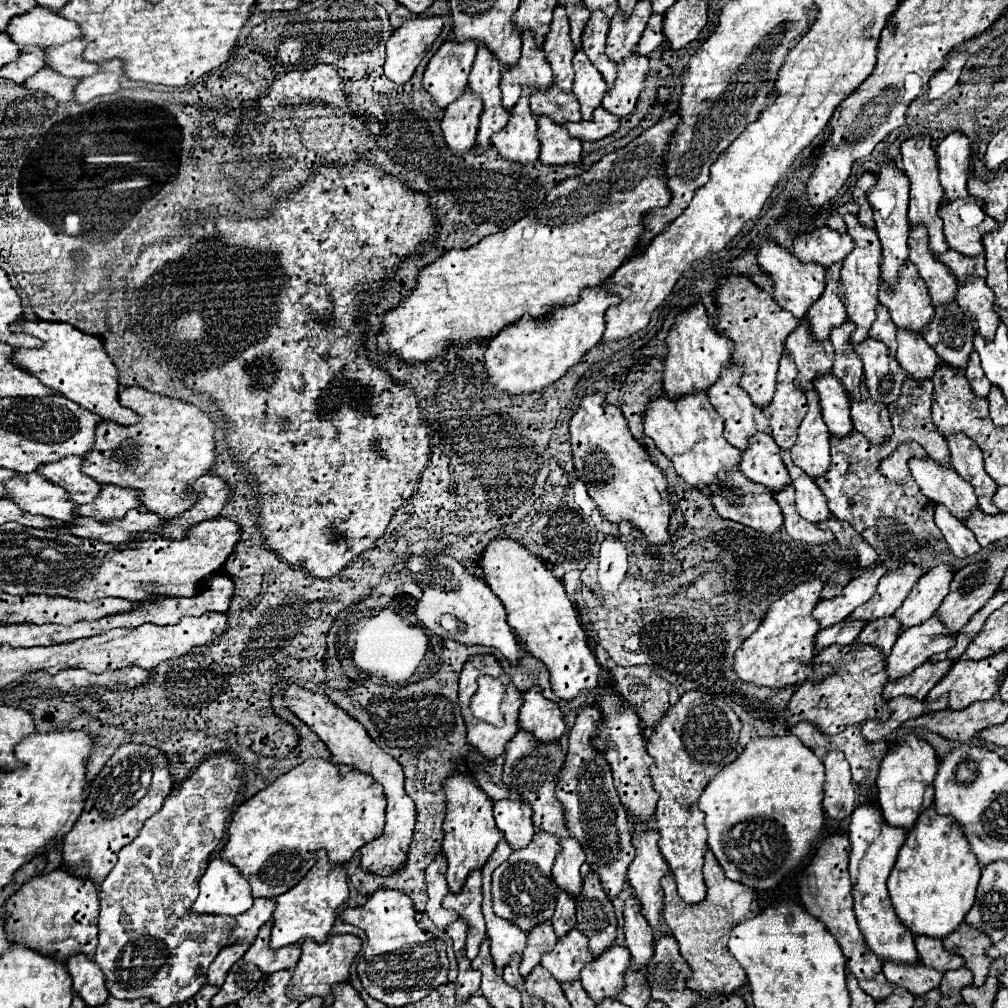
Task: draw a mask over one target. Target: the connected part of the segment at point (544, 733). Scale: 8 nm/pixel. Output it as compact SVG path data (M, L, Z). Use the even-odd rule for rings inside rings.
M531 688L523 694L523 706L519 710L519 728L533 734L537 742L559 740L565 732L565 722L559 704L541 696L539 688Z

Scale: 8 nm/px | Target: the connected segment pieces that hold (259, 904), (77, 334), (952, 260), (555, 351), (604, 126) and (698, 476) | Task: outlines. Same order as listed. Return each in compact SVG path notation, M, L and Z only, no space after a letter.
M257 898L255 904L243 916L235 918L237 926L231 932L231 936L229 936L229 944L253 942L255 936L257 936L257 932L259 932L259 928L271 920L273 910L275 910L275 902L273 900Z
M19 320L19 324L15 324L13 330L17 330L17 326L21 328L21 332L43 340L43 348L33 348L33 350L17 348L15 350L13 358L19 366L23 366L27 372L35 374L45 386L55 388L69 400L81 404L85 410L89 410L105 420L111 420L111 422L117 422L123 426L131 426L131 424L139 422L141 416L137 412L119 404L119 372L117 372L117 366L107 356L105 346L101 344L101 340L97 336L85 334L85 332L77 330L75 326L61 324L61 322Z
M947 250L943 256L939 256L939 262L943 262L955 276L959 282L977 276L977 278L985 278L987 276L987 268L985 268L985 256L977 256L977 258L969 258L963 256L955 250Z
M593 286L585 288L579 302L573 306L559 308L557 312L541 318L525 316L517 324L507 326L487 344L483 366L487 374L487 394L495 396L497 392L503 392L509 396L529 396L531 392L541 392L557 382L601 340L605 310L617 302L617 296L601 290L601 286Z
M597 108L593 114L593 120L577 122L577 124L565 124L569 134L573 138L579 138L581 142L597 142L619 128L619 118L609 114L605 108Z
M703 392L689 394L679 398L677 402L667 396L651 400L645 412L645 430L649 438L653 438L655 446L671 460L675 472L685 480L687 486L707 488L717 484L719 472L739 470L741 452L733 448L723 436L723 418L717 416L715 408Z

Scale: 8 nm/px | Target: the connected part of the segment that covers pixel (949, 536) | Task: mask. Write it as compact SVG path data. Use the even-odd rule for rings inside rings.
M937 504L935 508L935 524L943 532L945 542L957 558L967 558L981 550L979 542L975 540L975 534L967 530L967 526L961 524L955 516L951 516L951 512L947 512L947 508L943 508L941 504Z

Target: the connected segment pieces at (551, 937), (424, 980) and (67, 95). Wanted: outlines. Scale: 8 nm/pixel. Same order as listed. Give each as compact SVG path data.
M551 922L541 924L539 928L535 928L535 932L529 932L527 948L525 948L523 960L521 960L521 976L527 978L531 974L531 970L541 962L541 956L545 952L553 950L555 944L557 944L557 936L551 928Z
M377 890L367 904L345 908L341 920L359 926L367 934L367 948L359 956L357 974L371 998L389 1006L405 1006L425 998L447 980L445 942L417 926L413 902L401 890Z
M43 68L35 76L31 76L31 80L25 82L27 88L43 90L59 102L73 100L73 92L75 92L77 84L79 84L79 78L67 78L59 72L55 72L53 68Z

